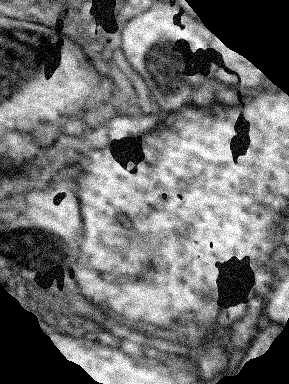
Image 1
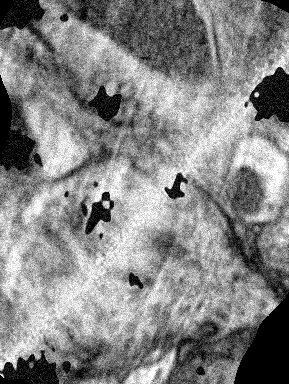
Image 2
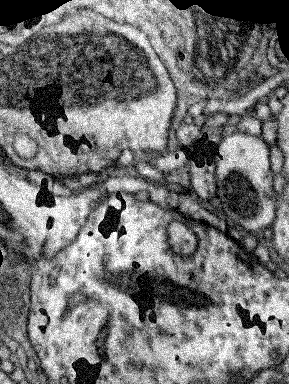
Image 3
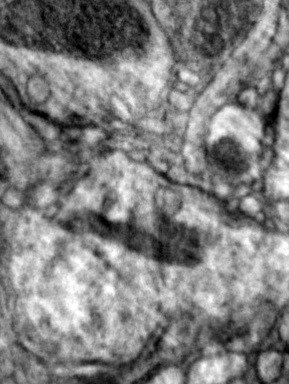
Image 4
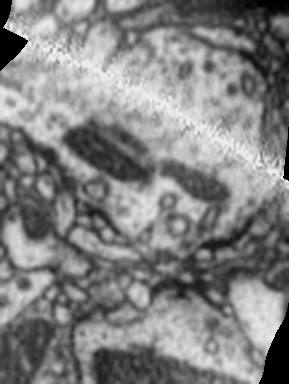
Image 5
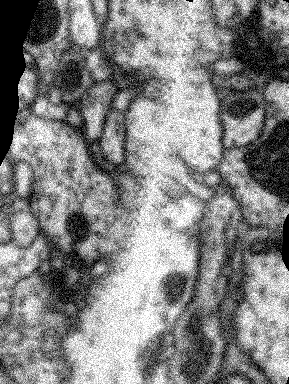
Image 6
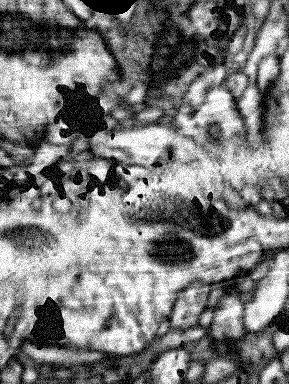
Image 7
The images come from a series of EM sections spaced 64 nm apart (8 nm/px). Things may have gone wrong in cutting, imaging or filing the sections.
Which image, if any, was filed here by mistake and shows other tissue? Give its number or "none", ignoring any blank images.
6

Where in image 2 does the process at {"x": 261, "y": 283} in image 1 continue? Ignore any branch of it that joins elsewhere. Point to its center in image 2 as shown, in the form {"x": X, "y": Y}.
{"x": 107, "y": 360}

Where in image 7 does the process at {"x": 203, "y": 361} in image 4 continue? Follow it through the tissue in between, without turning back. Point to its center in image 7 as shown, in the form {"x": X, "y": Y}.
{"x": 228, "y": 324}

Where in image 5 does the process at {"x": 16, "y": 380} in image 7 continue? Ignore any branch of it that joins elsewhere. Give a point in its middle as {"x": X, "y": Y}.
{"x": 280, "y": 25}

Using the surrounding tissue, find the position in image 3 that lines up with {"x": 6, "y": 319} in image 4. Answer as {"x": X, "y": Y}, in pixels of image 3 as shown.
{"x": 28, "y": 381}

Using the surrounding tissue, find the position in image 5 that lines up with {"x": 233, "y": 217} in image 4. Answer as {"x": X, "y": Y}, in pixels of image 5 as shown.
{"x": 44, "y": 155}

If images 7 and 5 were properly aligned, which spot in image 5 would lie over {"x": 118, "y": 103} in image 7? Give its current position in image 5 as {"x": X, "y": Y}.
{"x": 88, "y": 311}

